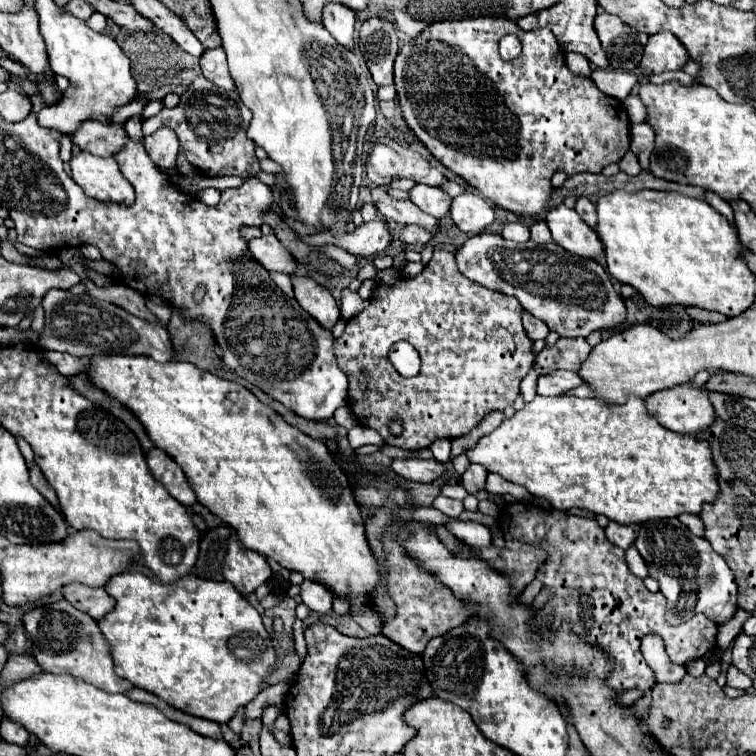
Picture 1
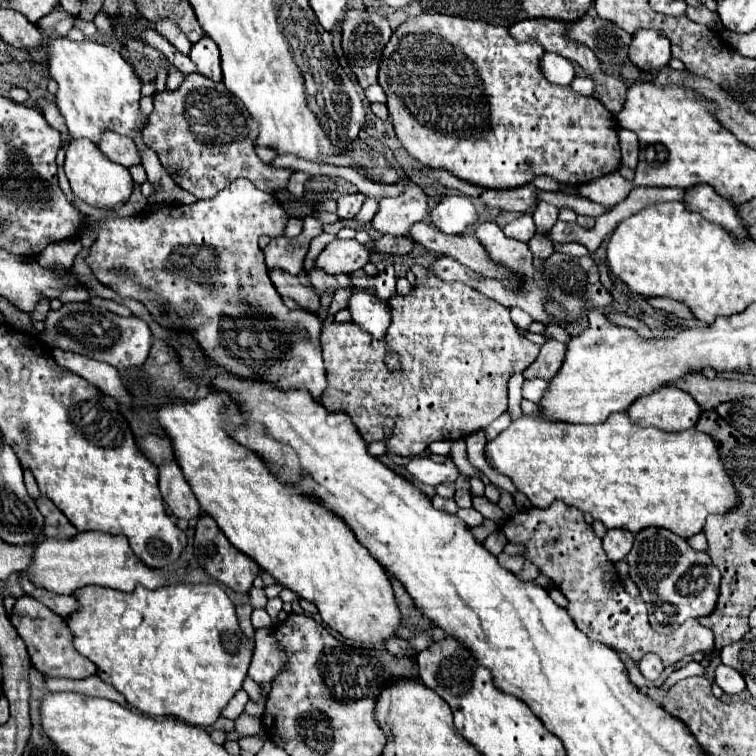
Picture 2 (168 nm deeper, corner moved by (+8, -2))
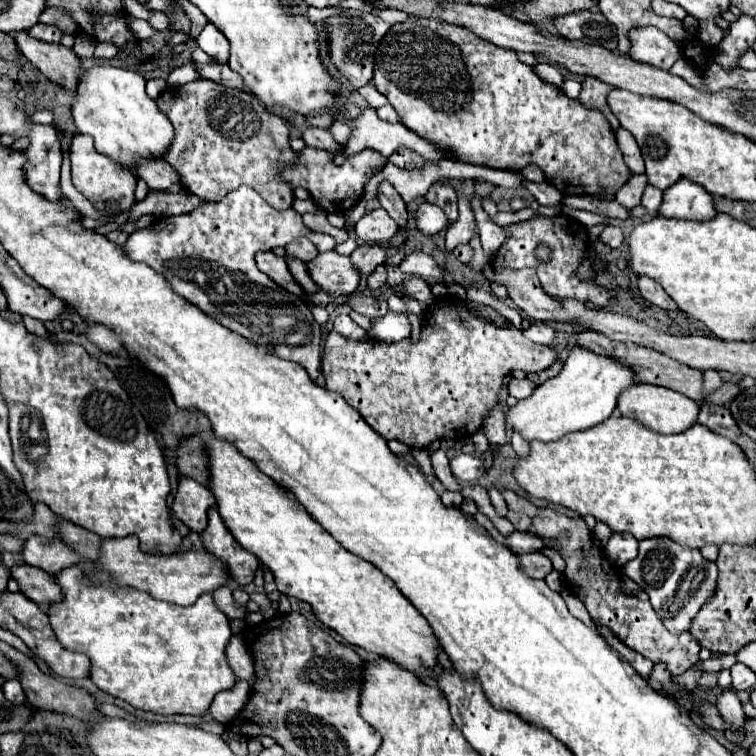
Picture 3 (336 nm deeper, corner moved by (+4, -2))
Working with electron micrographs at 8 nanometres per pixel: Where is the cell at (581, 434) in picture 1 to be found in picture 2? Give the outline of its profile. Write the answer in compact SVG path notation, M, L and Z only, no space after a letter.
M614 412L614 414L610 414L610 418L606 422L602 422L602 424L590 424L590 426L550 422L550 420L542 420L540 416L522 416L520 420L512 422L504 432L500 432L498 438L494 438L492 442L488 442L486 444L486 452L488 452L494 468L498 472L506 474L514 482L516 490L522 492L522 494L526 494L526 498L532 502L532 506L546 508L554 500L562 500L562 502L566 502L566 504L570 504L570 506L574 506L574 508L578 508L582 512L590 512L592 518L604 522L606 528L624 528L624 530L630 530L632 534L638 534L640 530L644 530L648 526L656 526L656 528L672 530L680 538L688 540L690 536L694 536L694 534L698 534L698 532L704 530L706 518L710 514L726 514L726 512L734 510L740 504L740 498L738 498L738 492L734 490L730 474L728 474L726 466L722 464L718 446L716 446L716 442L708 434L698 432L694 428L688 428L684 432L664 432L664 430L658 430L658 428L638 428L636 424L630 422L630 418L628 418L626 412Z

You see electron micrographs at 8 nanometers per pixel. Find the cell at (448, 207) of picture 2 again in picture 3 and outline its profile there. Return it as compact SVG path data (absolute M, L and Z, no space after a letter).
M420 204L418 212L416 212L416 226L422 234L426 236L434 236L440 230L450 226L450 220L446 220L446 212L434 204Z

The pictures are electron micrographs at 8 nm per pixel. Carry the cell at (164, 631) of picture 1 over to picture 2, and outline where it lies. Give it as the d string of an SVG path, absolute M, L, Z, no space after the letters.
M174 584L174 586L162 588L162 590L148 590L144 586L136 586L136 590L130 592L130 594L120 592L120 590L112 590L112 588L102 588L102 586L100 588L98 586L84 586L78 592L74 592L74 598L78 600L80 606L78 606L76 612L72 612L66 618L66 624L70 626L70 632L74 636L74 648L82 656L90 658L98 666L98 676L106 684L112 684L126 698L126 702L130 706L138 708L140 712L150 714L150 716L174 716L174 718L184 720L188 724L210 726L218 720L220 710L228 704L228 700L242 688L242 682L246 678L246 672L248 672L248 666L250 666L250 660L252 660L250 640L242 634L238 620L236 620L234 604L230 602L230 598L226 596L226 592L220 586L216 586L216 584Z

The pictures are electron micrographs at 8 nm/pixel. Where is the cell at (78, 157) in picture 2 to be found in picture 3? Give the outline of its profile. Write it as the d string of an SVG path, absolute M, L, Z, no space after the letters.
M86 134L74 136L70 144L70 156L72 156L72 184L80 194L84 194L94 204L96 210L104 214L116 214L116 202L118 202L118 214L130 208L130 204L134 202L134 190L136 190L136 178L134 174L130 174L130 170L126 170L112 158L98 154L94 150L92 138Z

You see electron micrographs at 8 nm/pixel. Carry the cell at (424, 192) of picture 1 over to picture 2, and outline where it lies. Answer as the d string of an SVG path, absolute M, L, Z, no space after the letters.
M410 186L396 198L382 198L374 220L374 230L392 236L406 236L414 222L424 220L428 214L428 196L420 186Z

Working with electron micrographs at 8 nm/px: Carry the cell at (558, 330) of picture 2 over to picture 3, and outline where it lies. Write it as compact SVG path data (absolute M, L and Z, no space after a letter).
M536 322L528 330L524 330L524 336L530 338L532 342L540 342L540 344L548 344L548 346L554 346L554 342L556 342L556 330L542 322Z

